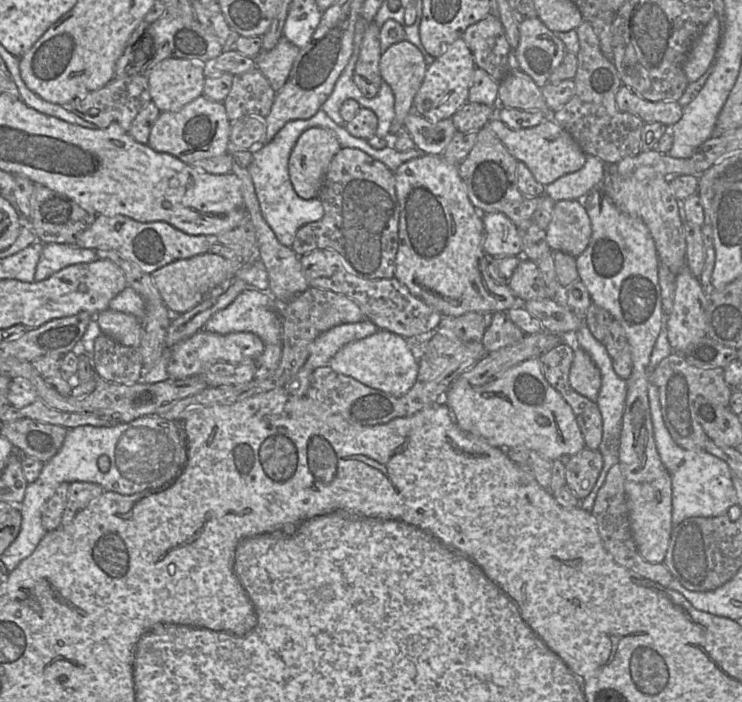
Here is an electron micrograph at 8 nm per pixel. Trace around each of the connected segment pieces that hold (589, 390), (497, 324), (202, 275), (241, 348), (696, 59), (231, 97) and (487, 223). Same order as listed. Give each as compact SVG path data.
M577 348L569 373L569 384L579 394L596 402L601 388L601 373L590 355Z
M506 311L495 312L481 339L486 353L520 342L525 333L509 318Z
M210 252L187 259L176 260L151 273L155 287L173 315L184 314L196 307L211 290L229 277L229 261Z
M200 330L172 347L167 371L169 377L174 379L186 379L192 376L201 376L207 368L216 362L237 364L256 360L264 349L265 343L261 338L250 332L236 332L221 335Z
M715 16L694 42L684 61L683 70L689 83L693 83L702 77L714 63L720 38L720 22Z
M255 67L234 76L231 89L222 103L231 123L247 116L265 119L271 110L275 96L276 92Z
M503 213L483 214L483 249L489 258L522 256L523 242L516 225Z

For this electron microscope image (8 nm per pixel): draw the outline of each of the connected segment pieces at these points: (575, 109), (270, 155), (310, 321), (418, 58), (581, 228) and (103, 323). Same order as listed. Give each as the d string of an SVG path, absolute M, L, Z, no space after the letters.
M583 21L576 32L580 50L577 53L577 72L573 79L575 93L563 107L553 111L550 117L571 134L587 156L595 156L605 164L615 164L642 151L641 131L645 122L617 107L616 94L623 83L613 62L604 56L591 23Z
M319 110L313 117L307 120L294 120L286 123L269 143L254 148L252 161L247 167L247 171L252 180L265 222L274 232L276 239L288 247L292 245L295 234L301 226L319 221L324 215L322 203L317 197L304 200L295 193L288 172L289 157L296 141L304 131L311 128L322 128L332 131L342 148L359 149L384 163L393 172L403 163L422 155L422 152L417 148L405 152L399 152L393 146L380 150L375 149L369 145L368 140L352 136L344 125L336 124L322 110Z
M308 288L279 310L281 318L280 345L282 355L275 372L262 382L263 393L283 387L305 364L313 341L327 330L344 323L355 323L365 319L360 307L343 294L325 289Z
M408 41L395 43L381 54L380 74L395 97L395 118L390 129L390 141L405 130L405 119L412 112L414 97L427 68L422 52Z
M582 200L556 201L546 228L550 250L577 257L587 248L591 233L591 221Z
M107 308L95 315L101 334L123 346L138 347L141 338L141 319Z

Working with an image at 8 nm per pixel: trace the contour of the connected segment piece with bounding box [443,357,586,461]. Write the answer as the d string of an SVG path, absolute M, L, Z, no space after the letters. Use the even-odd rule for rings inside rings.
M539 357L529 358L503 372L485 385L474 387L464 378L456 378L443 398L456 424L463 431L483 438L490 445L509 449L523 447L554 461L571 457L585 449L585 441L570 405L545 379Z

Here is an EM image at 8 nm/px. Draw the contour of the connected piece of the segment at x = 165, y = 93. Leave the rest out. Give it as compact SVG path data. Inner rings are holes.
M169 58L147 74L151 102L160 112L175 112L200 97L205 83L205 63Z

